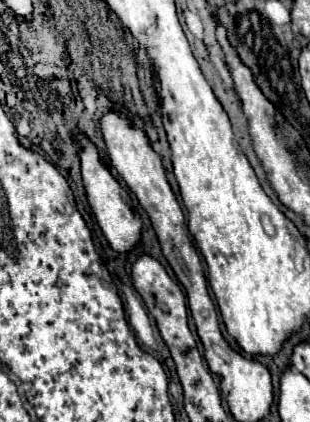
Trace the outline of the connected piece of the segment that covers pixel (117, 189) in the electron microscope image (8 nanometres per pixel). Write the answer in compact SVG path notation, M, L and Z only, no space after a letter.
M77 133L73 137L73 143L77 145L77 155L79 155L79 161L81 161L81 177L83 177L83 187L85 187L85 195L87 195L87 201L89 201L89 207L93 209L95 213L95 219L105 235L105 239L109 241L109 245L119 251L119 253L125 253L129 249L135 247L135 243L139 241L141 237L141 219L133 213L133 209L125 203L123 195L123 187L117 183L117 179L111 175L111 171L101 163L99 159L99 151L97 147L89 141L87 135L83 133Z

